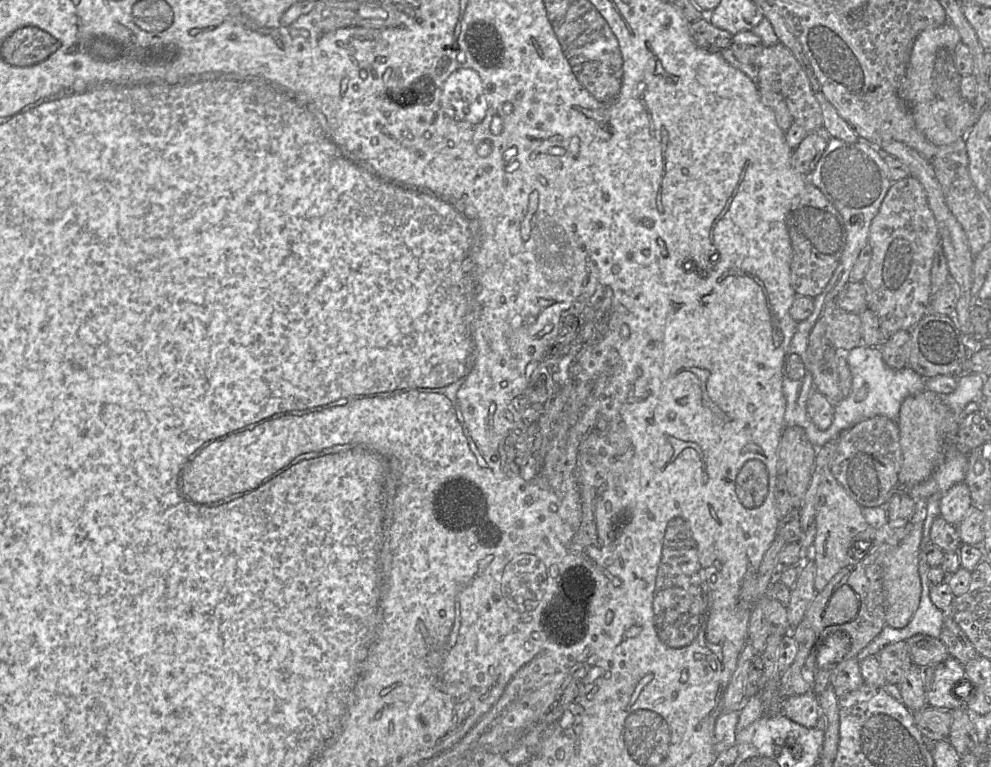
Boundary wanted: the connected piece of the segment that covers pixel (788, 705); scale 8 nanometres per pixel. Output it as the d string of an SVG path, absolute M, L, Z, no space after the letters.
M809 692L787 698L781 709L790 720L807 728L815 728L821 714L818 697Z

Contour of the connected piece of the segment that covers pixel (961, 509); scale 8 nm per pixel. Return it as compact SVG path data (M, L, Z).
M964 482L957 483L941 494L939 515L949 524L957 526L972 506L969 488Z

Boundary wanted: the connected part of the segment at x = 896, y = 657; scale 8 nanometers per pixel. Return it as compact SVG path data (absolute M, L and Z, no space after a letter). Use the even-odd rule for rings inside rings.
M906 641L890 643L877 654L887 683L899 685L913 665Z

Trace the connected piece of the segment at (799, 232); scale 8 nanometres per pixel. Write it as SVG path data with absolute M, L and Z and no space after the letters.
M807 183L786 220L792 255L790 281L797 295L814 298L828 284L846 244L846 228L842 216L826 196L813 184Z

